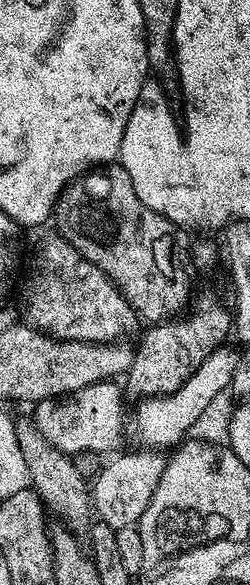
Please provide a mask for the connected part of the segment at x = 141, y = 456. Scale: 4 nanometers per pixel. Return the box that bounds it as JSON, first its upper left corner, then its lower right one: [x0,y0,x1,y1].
[92,452,168,531]

